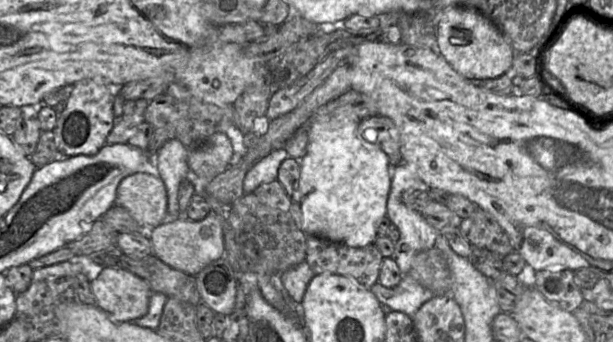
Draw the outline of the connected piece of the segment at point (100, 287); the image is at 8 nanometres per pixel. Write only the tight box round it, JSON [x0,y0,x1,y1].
[90,267,152,322]

